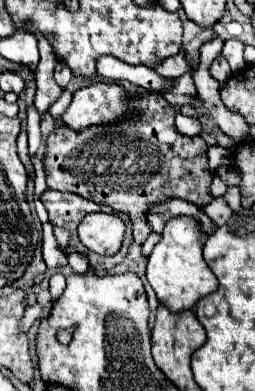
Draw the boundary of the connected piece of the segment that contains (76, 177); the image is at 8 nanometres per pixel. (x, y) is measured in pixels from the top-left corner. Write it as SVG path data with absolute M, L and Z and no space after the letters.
M145 93L145 95L133 95L131 101L137 115L133 115L127 121L95 125L83 131L69 129L65 125L57 127L47 139L43 165L45 165L49 189L75 193L99 205L109 205L119 213L127 213L133 221L135 231L139 231L133 235L135 243L143 245L145 239L151 235L151 233L143 233L149 231L149 223L147 223L149 207L153 203L163 203L173 197L185 199L197 207L209 205L209 201L213 201L209 193L213 173L209 171L209 163L207 163L207 143L201 137L183 137L177 133L173 123L177 111L165 101L165 97L161 97L159 93Z

